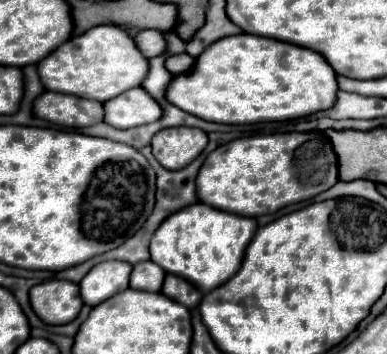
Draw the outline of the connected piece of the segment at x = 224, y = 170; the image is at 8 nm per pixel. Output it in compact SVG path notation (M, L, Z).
M323 133L255 135L225 143L207 155L197 175L197 199L213 209L259 217L313 199L337 181L337 157Z

